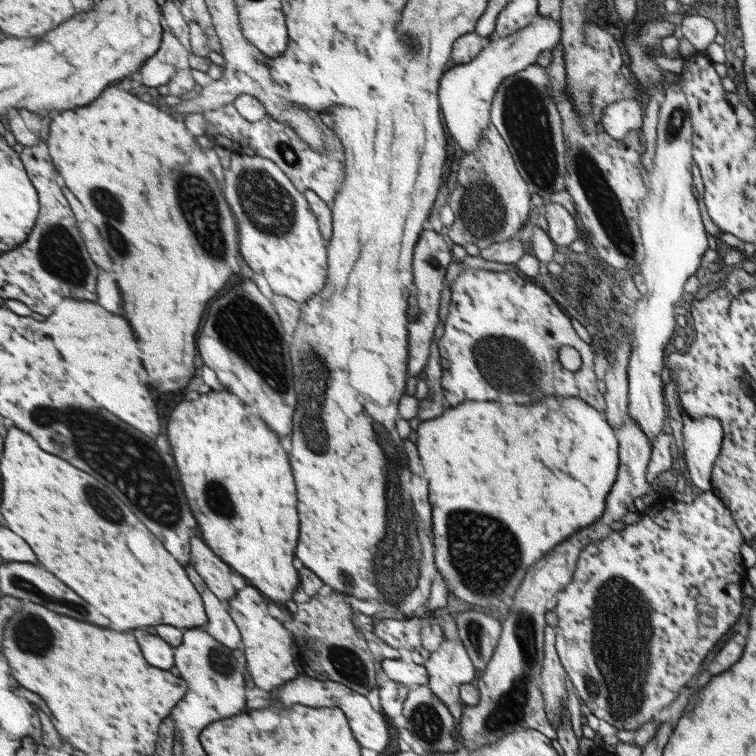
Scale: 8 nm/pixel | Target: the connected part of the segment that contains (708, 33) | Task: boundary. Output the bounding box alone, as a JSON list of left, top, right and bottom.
[680,10,716,52]

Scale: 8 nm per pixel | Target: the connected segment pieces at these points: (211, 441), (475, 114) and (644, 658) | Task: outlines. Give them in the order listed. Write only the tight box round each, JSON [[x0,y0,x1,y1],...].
[[170,390,300,604],[439,14,562,153],[554,491,746,730]]

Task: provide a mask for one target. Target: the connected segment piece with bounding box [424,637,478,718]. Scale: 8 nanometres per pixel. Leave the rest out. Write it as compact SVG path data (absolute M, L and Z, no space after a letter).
M445 637L440 648L431 652L424 666L430 674L427 684L430 690L448 707L454 718L460 718L463 711L461 686L474 683L478 678L478 668L463 643Z

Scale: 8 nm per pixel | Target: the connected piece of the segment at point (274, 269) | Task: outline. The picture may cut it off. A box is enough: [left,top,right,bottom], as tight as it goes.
[226,153,328,304]

